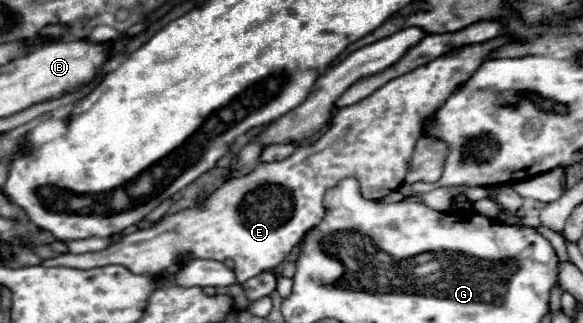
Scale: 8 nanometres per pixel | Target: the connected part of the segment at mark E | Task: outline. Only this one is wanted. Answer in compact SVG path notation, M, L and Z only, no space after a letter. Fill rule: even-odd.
M499 35L485 43L465 45L397 79L391 79L385 87L379 87L373 95L369 95L369 99L361 99L361 103L355 103L353 107L337 109L331 127L313 145L299 145L285 161L257 163L247 175L227 179L207 197L201 209L193 207L167 215L149 229L125 235L119 243L109 245L99 253L65 253L43 261L43 265L63 265L75 269L123 265L139 275L157 275L169 271L175 265L177 255L191 253L201 259L231 259L235 263L239 283L245 283L263 271L271 271L285 261L307 231L321 223L325 217L325 191L335 187L341 179L357 179L365 199L381 199L399 189L409 169L413 147L423 135L421 119L425 119L425 115L433 115L433 111L449 99L449 91L453 91L457 83L465 83L465 79L469 79L469 75L473 75L485 59L489 59L493 49L503 47L509 41L513 41L511 35Z

